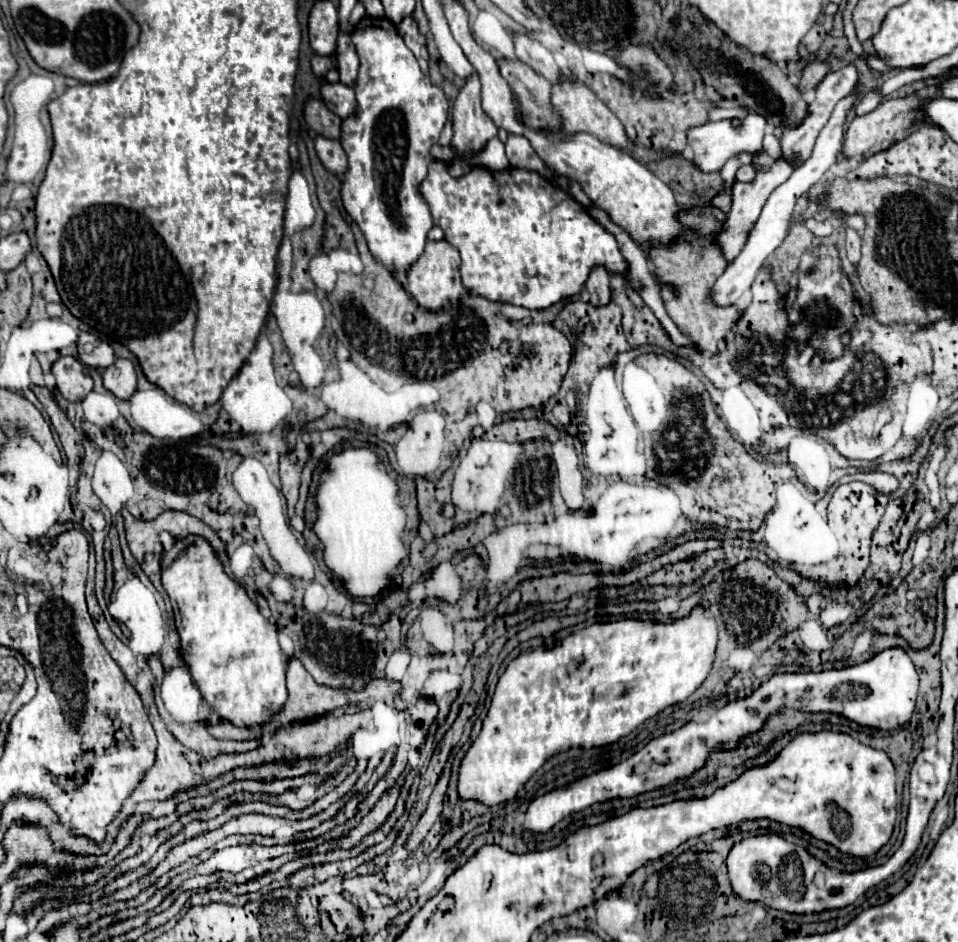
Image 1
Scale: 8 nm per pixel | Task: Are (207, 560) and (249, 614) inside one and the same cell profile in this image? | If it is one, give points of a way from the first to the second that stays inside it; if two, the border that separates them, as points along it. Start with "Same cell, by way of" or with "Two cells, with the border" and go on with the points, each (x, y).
Same cell, by way of (241, 609)

